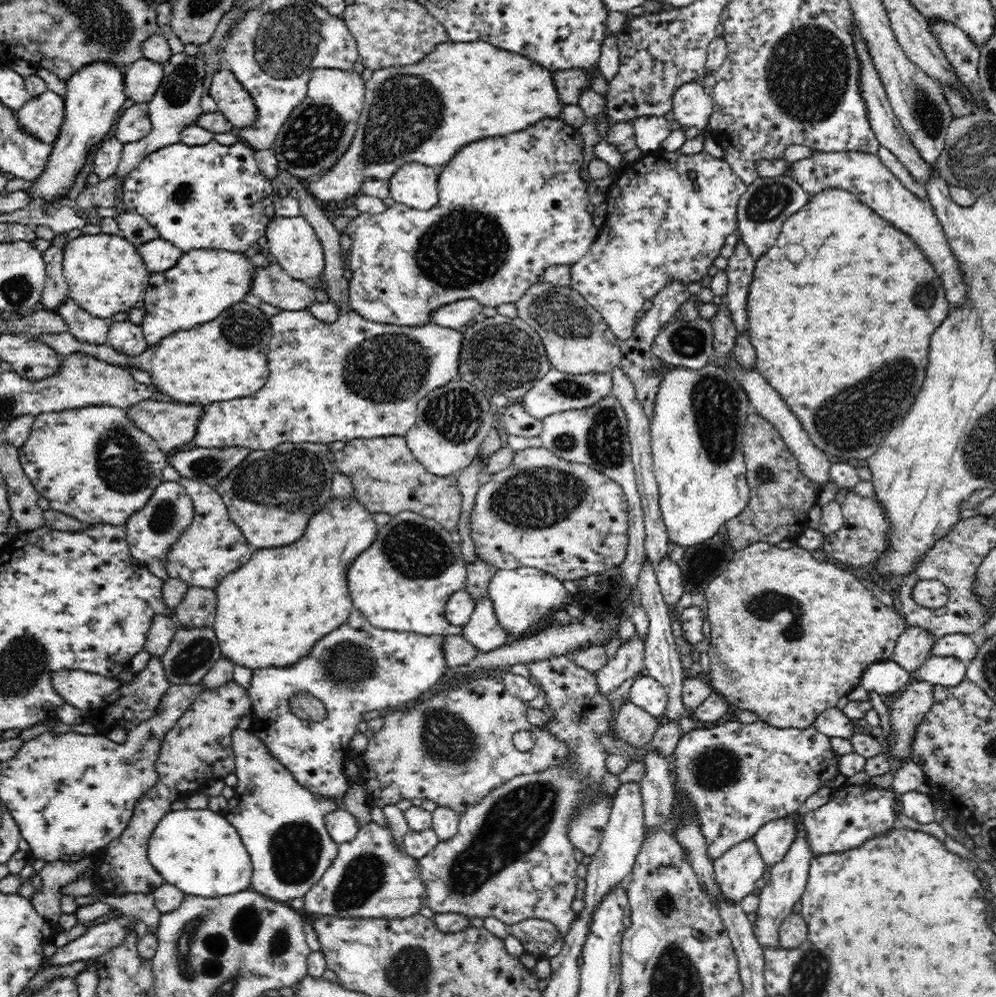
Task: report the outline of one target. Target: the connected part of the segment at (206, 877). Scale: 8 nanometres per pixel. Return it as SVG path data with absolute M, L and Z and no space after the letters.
M206 809L175 810L163 816L149 838L148 859L165 883L178 887L186 895L216 898L251 888L253 866L240 833L222 812Z

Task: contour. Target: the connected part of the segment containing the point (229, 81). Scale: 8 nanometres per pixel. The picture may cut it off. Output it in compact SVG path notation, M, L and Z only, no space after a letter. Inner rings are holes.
M223 67L217 70L210 82L209 95L235 130L256 124L258 109L254 99L230 69Z

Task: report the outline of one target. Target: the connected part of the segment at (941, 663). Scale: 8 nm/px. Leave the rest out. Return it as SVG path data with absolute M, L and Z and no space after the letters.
M930 653L916 669L916 674L920 675L918 681L932 685L956 686L966 679L966 671L966 662L950 656L934 656Z

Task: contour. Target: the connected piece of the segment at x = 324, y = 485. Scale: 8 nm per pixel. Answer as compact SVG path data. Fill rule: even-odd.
M282 442L268 450L250 451L250 454L224 478L216 484L230 518L241 528L252 548L278 548L296 542L306 532L308 520L324 509L324 504L333 498L331 491L335 465L328 459L329 445L320 446L312 442Z

